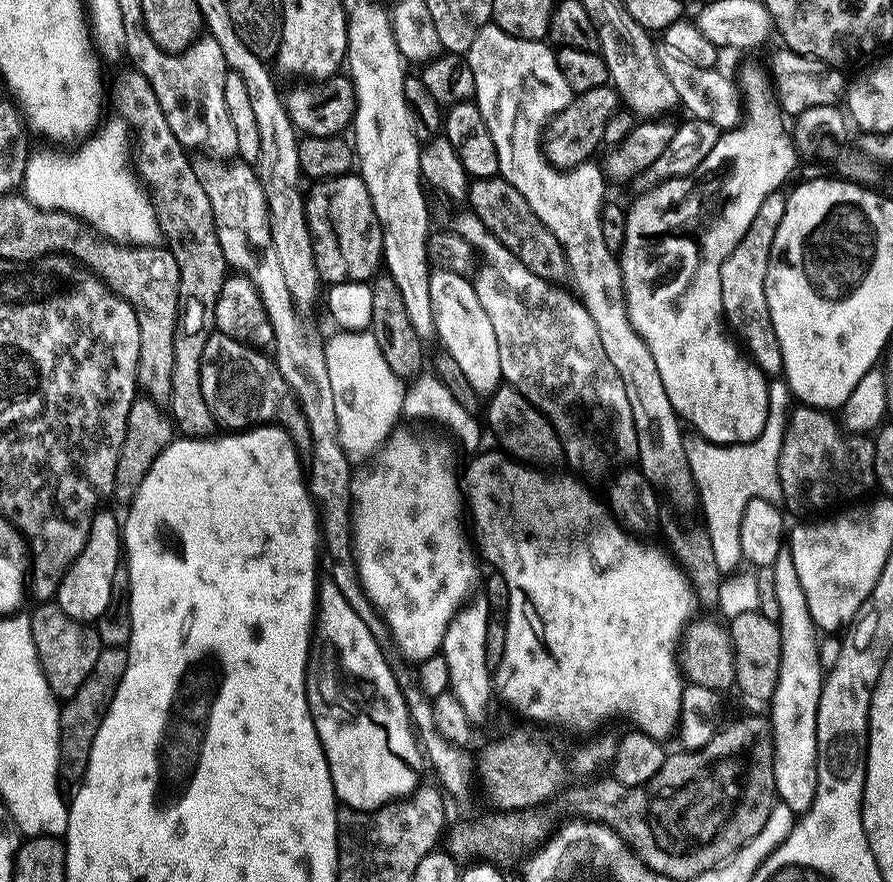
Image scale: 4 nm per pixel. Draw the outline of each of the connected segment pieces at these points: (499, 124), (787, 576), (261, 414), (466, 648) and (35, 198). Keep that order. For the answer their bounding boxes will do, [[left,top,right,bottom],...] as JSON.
[[466,22,698,509],[770,547,826,814],[202,332,312,454],[442,598,494,726],[22,122,162,246]]

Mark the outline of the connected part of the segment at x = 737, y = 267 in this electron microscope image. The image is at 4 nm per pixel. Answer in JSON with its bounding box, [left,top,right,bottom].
[722,191,787,378]

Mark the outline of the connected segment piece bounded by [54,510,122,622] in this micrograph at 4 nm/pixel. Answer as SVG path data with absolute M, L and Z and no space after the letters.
M97 511L96 517L90 522L90 534L86 538L86 546L82 546L82 554L78 554L78 558L74 558L70 570L66 570L54 597L54 603L62 610L66 610L66 614L70 614L70 618L75 620L96 622L99 619L110 603L110 586L113 585L114 570L122 564L121 521L118 516L116 520L114 513L104 511Z

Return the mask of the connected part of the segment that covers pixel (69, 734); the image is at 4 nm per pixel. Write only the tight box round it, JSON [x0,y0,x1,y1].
[60,647,128,782]

